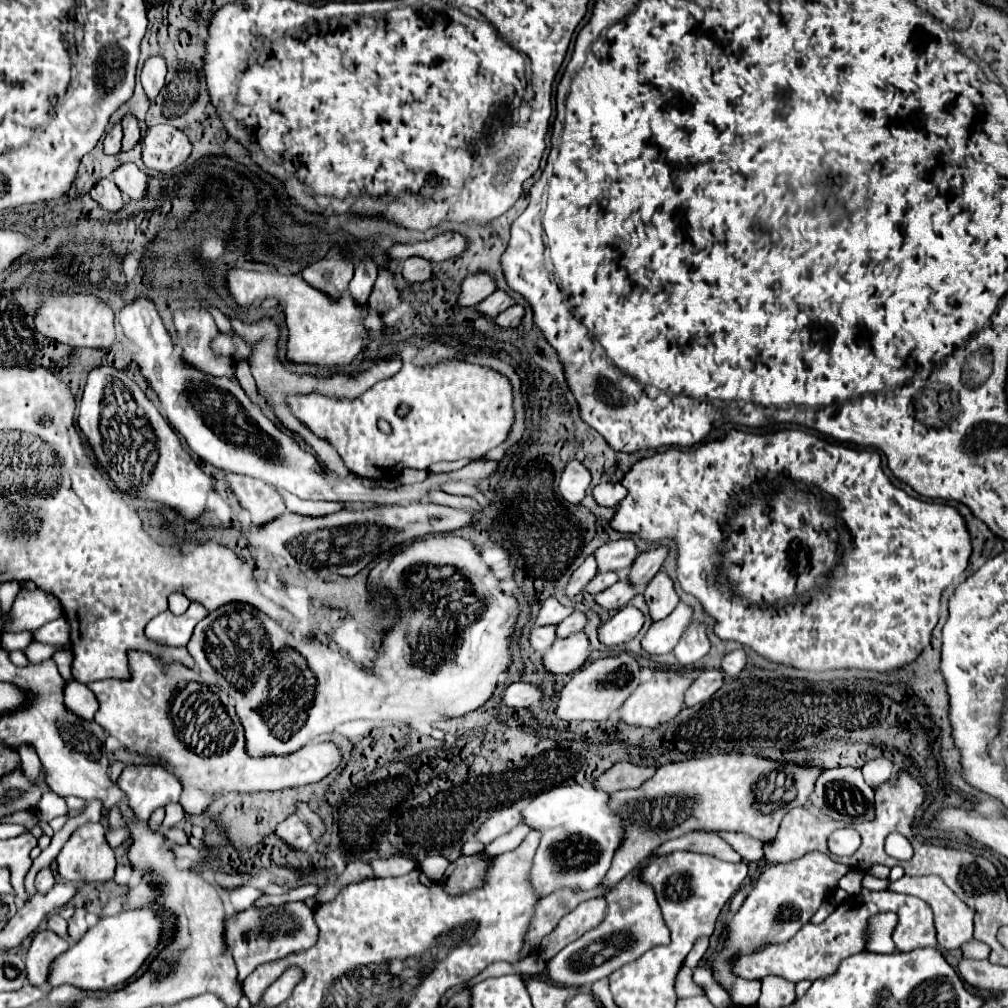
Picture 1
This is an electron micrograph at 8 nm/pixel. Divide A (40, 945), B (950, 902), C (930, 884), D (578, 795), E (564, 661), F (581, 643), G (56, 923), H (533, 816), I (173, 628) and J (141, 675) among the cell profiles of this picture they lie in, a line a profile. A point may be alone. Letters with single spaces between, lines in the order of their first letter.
A
B C
D H
E F
G
I
J

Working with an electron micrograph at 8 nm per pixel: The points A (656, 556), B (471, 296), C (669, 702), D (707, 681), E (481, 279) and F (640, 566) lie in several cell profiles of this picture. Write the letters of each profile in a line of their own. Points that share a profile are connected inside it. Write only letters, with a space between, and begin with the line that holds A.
A F
B E
C
D

